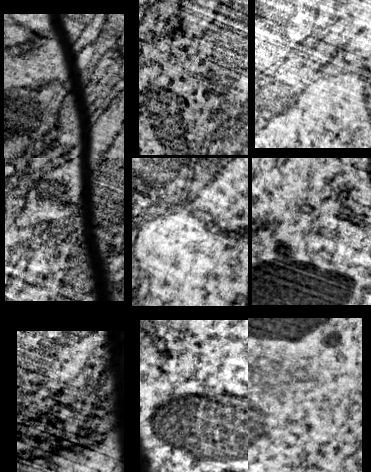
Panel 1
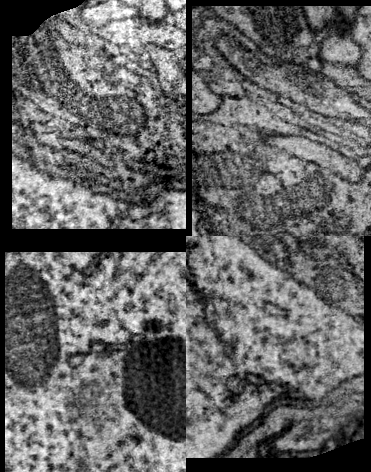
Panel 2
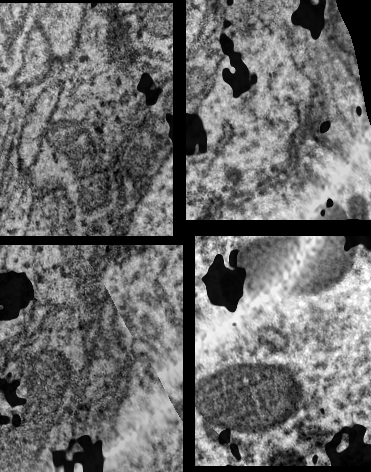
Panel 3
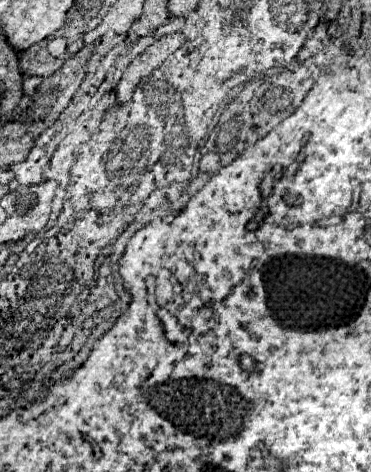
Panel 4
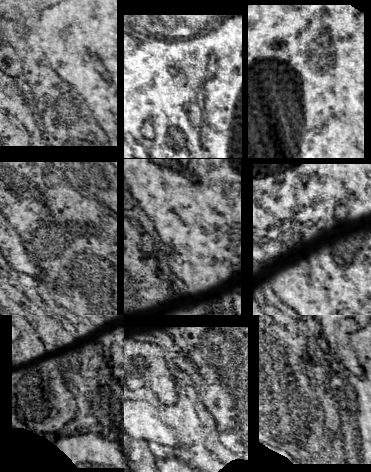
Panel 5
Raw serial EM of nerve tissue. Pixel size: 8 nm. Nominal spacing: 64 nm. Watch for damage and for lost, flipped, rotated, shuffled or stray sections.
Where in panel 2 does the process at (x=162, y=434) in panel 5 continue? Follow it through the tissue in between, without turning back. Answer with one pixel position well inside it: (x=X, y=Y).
(x=96, y=15)

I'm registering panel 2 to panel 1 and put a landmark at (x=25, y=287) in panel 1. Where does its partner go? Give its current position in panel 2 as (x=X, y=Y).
(x=86, y=67)

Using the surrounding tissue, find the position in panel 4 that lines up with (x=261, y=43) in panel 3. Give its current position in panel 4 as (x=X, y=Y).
(x=358, y=84)

